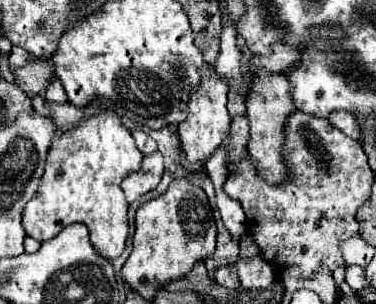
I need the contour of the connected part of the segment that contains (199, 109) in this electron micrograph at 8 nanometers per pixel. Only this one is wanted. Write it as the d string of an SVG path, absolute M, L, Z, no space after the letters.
M205 64L201 86L189 100L189 116L185 122L181 122L177 126L177 132L181 138L181 148L183 148L189 164L205 162L223 144L223 140L229 132L229 126L231 126L231 116L229 116L225 104L227 104L227 84L223 80L219 80L213 66Z

